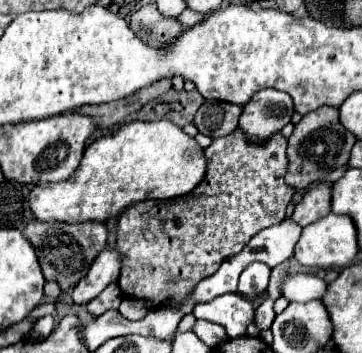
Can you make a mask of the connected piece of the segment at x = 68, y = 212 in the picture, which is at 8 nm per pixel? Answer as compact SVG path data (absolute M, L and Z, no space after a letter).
M154 120L154 122L128 122L124 124L116 134L102 136L94 140L82 158L82 164L76 170L76 178L68 182L56 182L56 184L38 184L30 192L30 208L34 216L42 222L58 220L58 222L102 222L106 224L110 218L118 218L120 212L140 200L152 198L152 200L168 200L178 198L188 192L192 192L200 180L204 180L206 172L206 160L204 160L204 148L198 146L198 142L188 136L180 126L172 124L170 120Z

